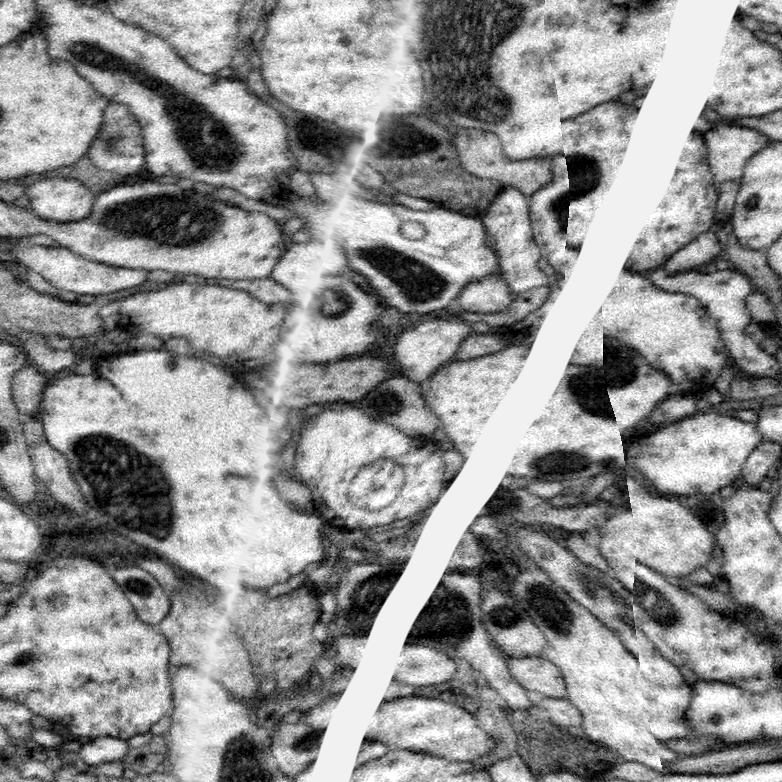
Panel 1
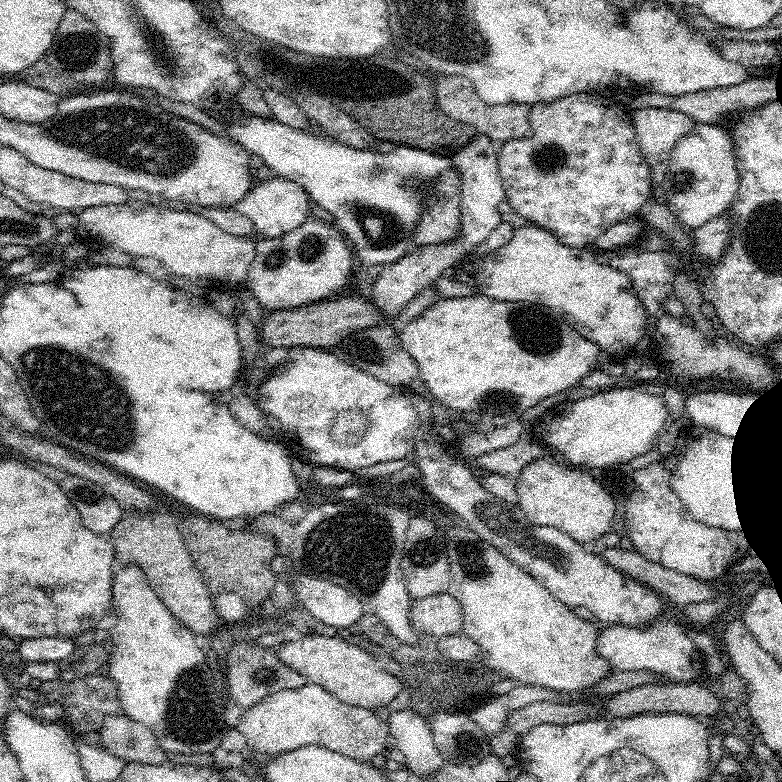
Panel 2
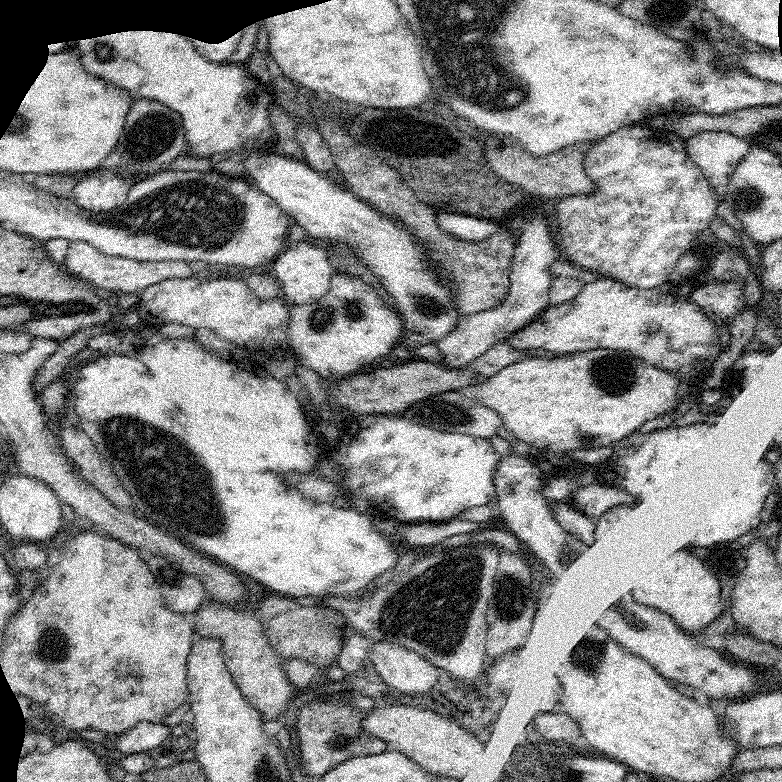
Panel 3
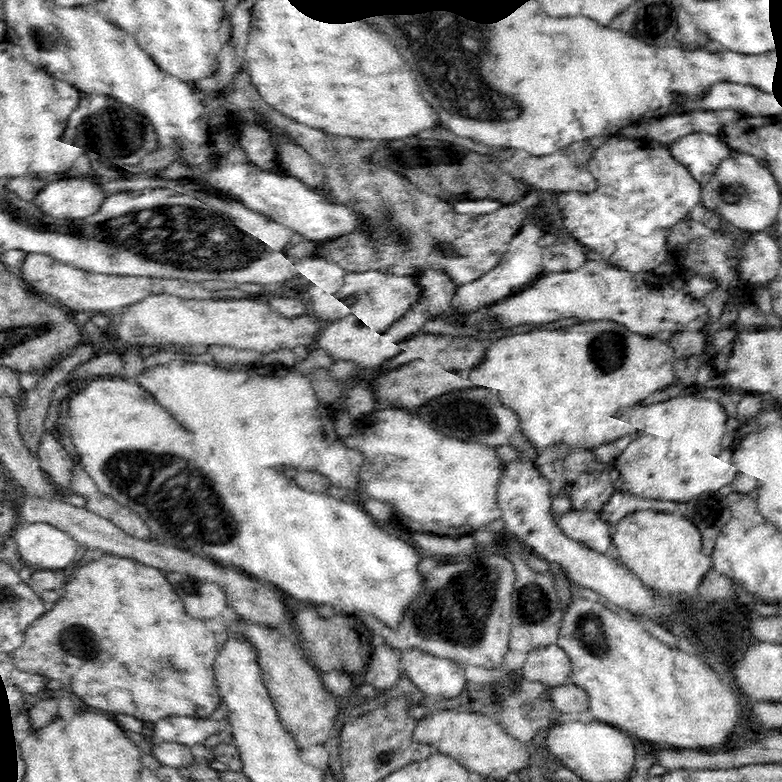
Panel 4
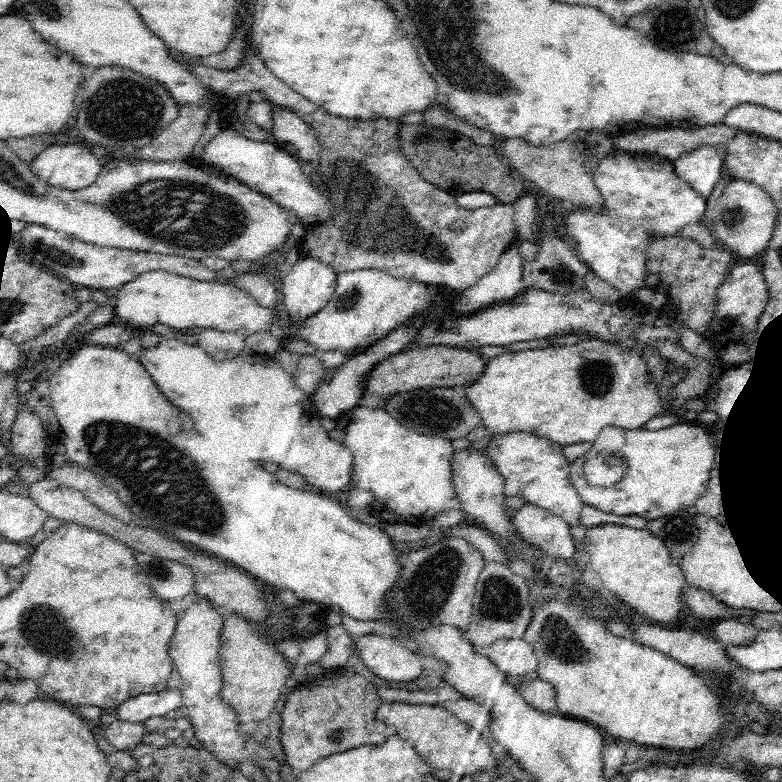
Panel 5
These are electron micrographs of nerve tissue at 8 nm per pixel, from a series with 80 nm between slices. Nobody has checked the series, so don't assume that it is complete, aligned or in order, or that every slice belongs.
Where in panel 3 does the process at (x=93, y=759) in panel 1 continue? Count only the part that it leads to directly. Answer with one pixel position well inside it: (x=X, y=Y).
(x=145, y=738)

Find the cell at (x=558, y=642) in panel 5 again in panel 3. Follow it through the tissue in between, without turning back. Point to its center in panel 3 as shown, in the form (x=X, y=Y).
(x=629, y=714)

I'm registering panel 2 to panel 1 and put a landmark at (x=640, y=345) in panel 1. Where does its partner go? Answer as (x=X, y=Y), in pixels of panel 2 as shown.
(x=570, y=315)

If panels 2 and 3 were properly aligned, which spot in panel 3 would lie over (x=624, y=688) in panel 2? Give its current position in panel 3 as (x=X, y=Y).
(x=738, y=771)

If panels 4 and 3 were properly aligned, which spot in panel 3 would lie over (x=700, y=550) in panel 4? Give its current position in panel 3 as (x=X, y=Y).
(x=714, y=599)

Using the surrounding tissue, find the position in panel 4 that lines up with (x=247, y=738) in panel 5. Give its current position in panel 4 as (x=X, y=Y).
(x=299, y=770)

